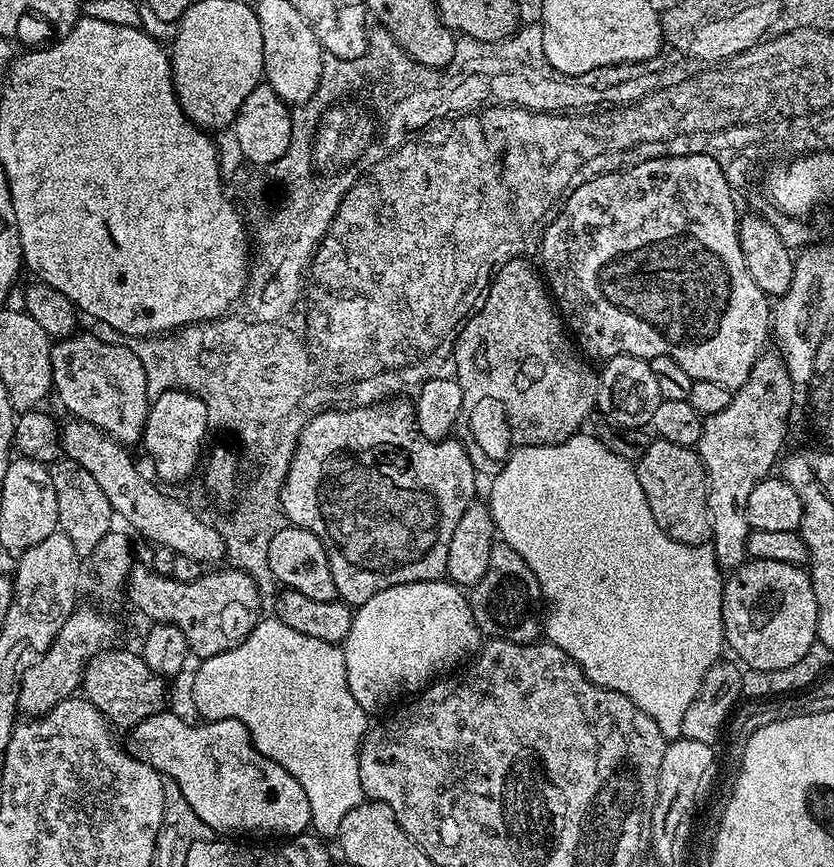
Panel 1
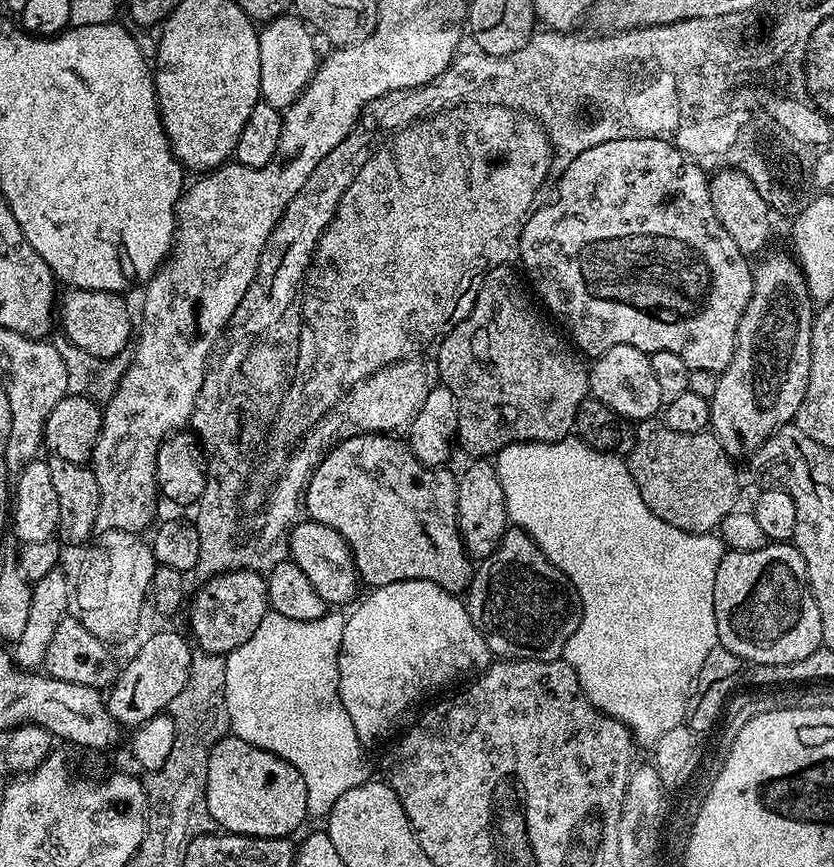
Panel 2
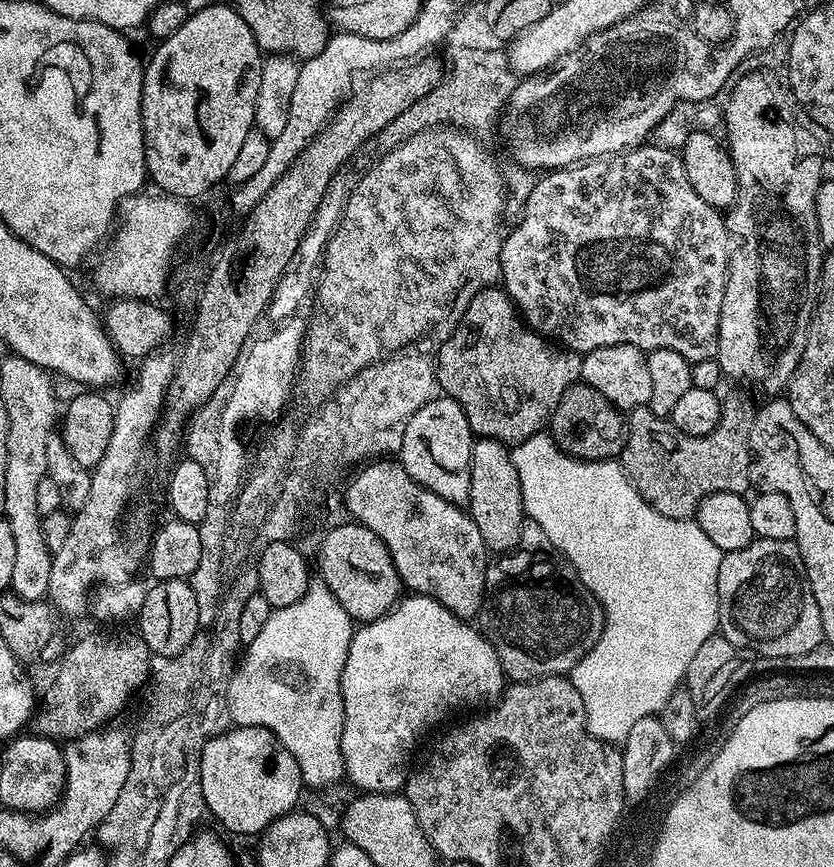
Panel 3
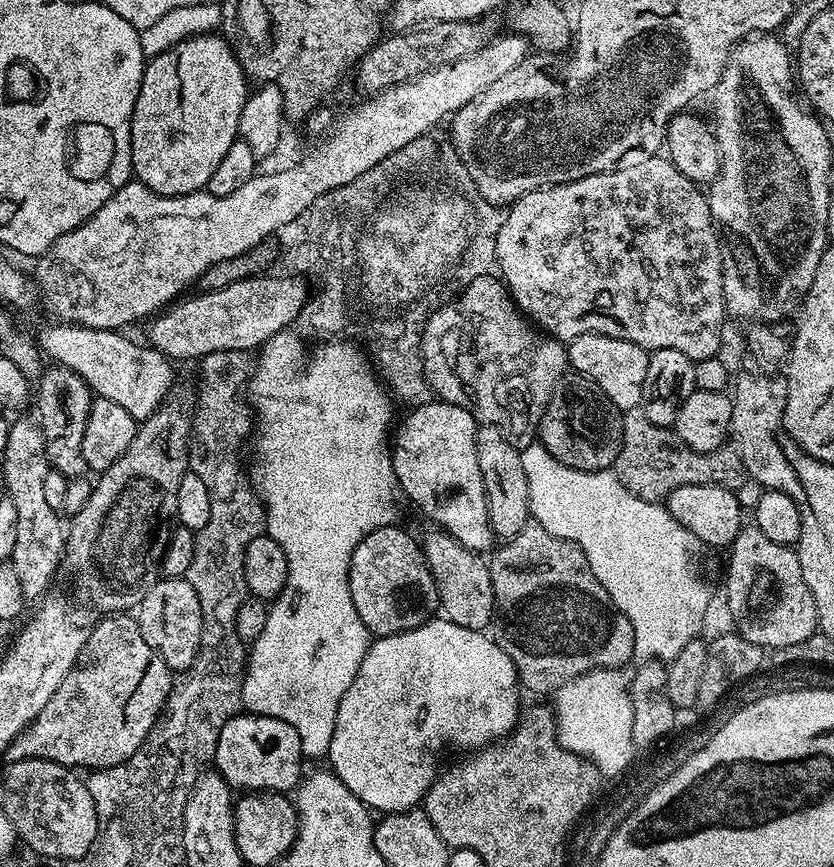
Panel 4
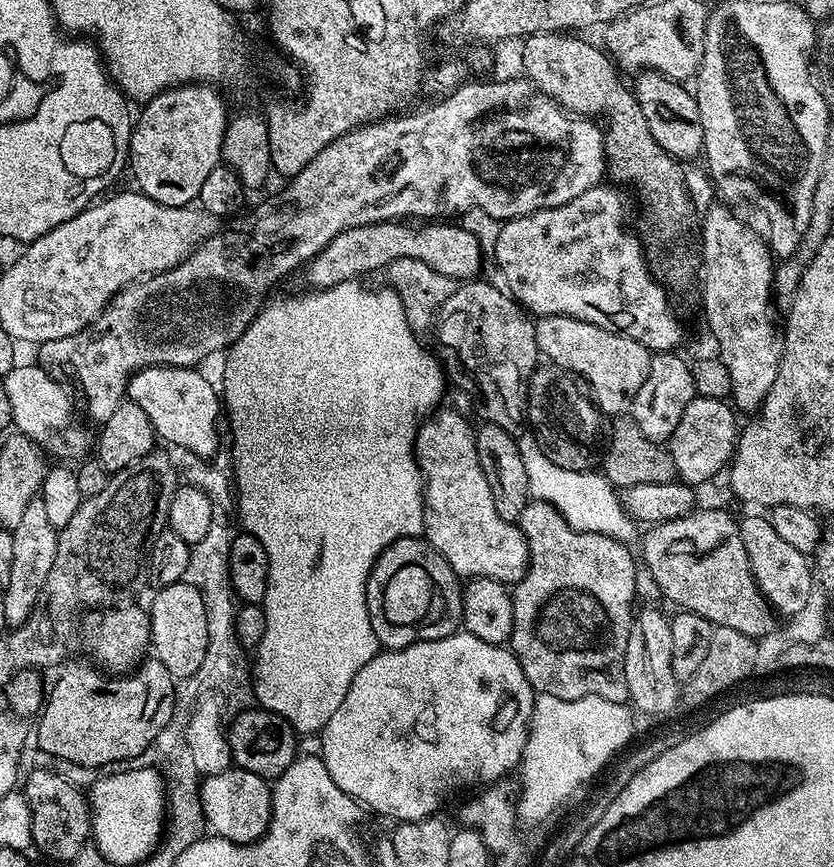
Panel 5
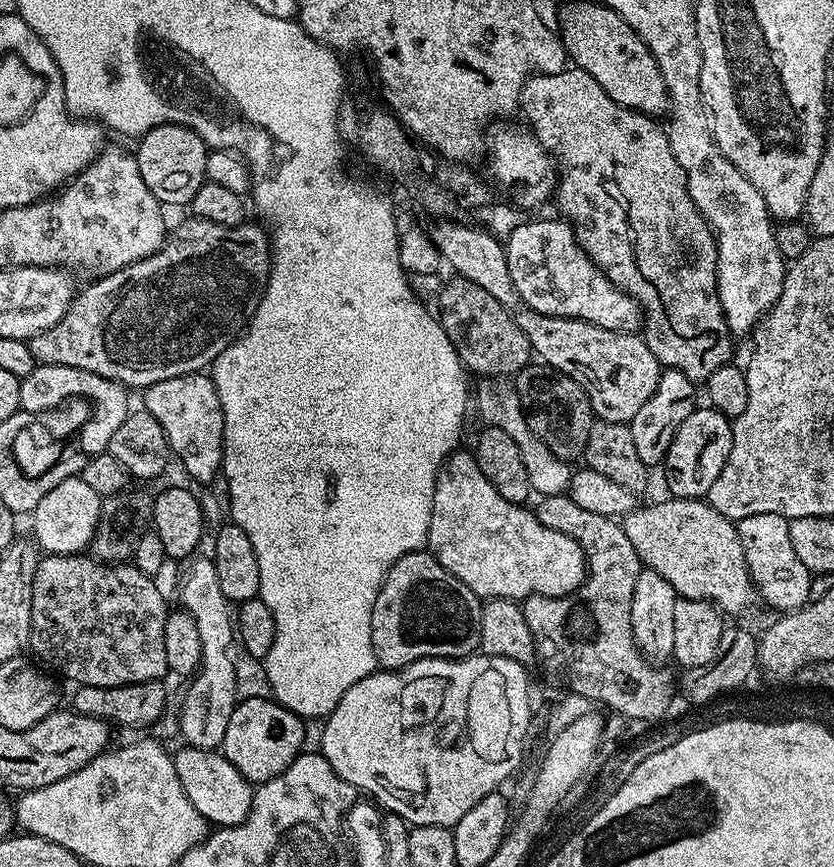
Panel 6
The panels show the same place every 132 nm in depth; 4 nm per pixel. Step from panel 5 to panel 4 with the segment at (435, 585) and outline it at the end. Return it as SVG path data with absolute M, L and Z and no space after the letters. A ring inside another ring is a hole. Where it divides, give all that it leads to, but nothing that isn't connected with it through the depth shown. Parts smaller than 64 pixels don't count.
M387 524L366 534L362 542L358 542L350 558L350 574L348 575L350 598L354 598L354 610L358 610L358 618L362 618L369 633L376 638L414 630L433 619L438 608L436 587L428 569L428 563L424 560L421 541L417 537L415 540L406 529L400 527L396 524Z

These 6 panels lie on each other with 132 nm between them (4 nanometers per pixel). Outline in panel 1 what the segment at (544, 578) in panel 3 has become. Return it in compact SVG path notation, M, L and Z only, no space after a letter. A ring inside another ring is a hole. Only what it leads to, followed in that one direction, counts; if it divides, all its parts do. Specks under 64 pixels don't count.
M498 542L492 547L490 567L486 569L486 574L482 574L482 582L470 589L470 603L474 622L485 637L531 644L541 635L540 583L538 578L534 578L530 566L526 566L523 558L508 544Z

